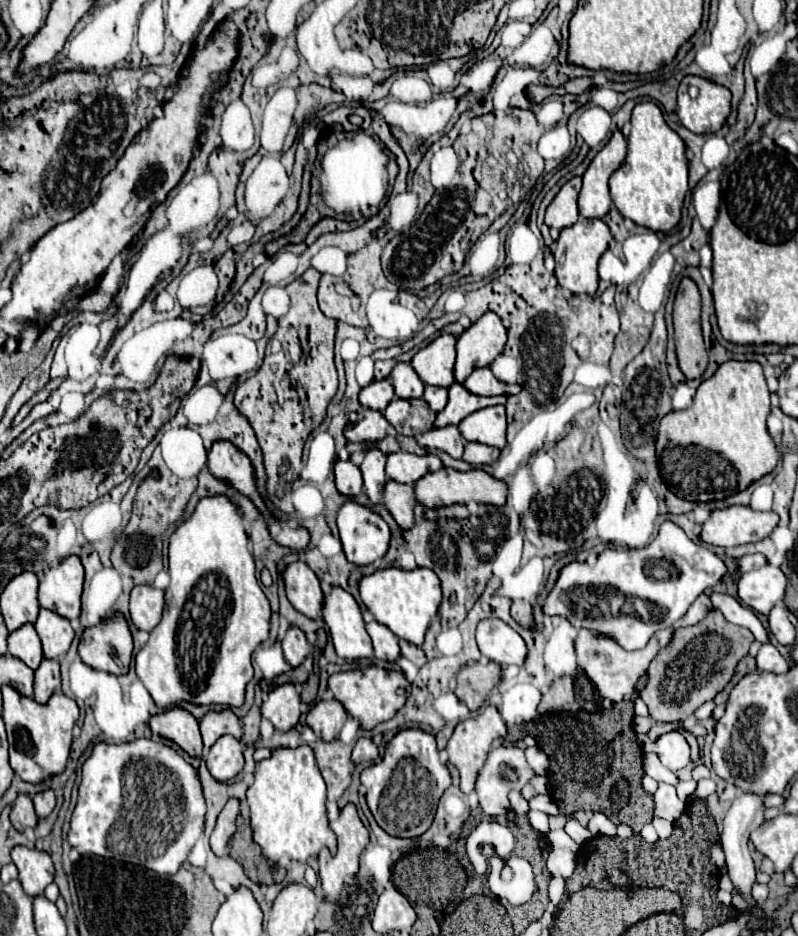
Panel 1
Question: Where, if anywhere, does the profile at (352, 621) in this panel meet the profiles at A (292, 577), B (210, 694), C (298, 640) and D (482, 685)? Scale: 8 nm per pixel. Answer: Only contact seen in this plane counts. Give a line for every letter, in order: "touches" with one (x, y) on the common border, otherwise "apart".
A: touches (321, 602)
B: apart
C: apart
D: apart

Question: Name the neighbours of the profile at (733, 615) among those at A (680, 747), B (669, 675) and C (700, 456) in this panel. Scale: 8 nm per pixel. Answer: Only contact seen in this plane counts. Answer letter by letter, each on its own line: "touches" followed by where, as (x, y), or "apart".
A: apart
B: touches (734, 623)
C: apart

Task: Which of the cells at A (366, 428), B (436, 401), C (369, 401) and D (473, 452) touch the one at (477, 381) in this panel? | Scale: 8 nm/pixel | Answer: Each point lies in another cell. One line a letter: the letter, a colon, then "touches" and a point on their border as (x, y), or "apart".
A: apart
B: apart
C: apart
D: apart

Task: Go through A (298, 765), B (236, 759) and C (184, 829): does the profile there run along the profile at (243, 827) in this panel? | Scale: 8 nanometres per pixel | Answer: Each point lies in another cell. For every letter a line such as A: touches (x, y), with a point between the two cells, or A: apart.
A: touches (261, 849)
B: apart
C: apart

